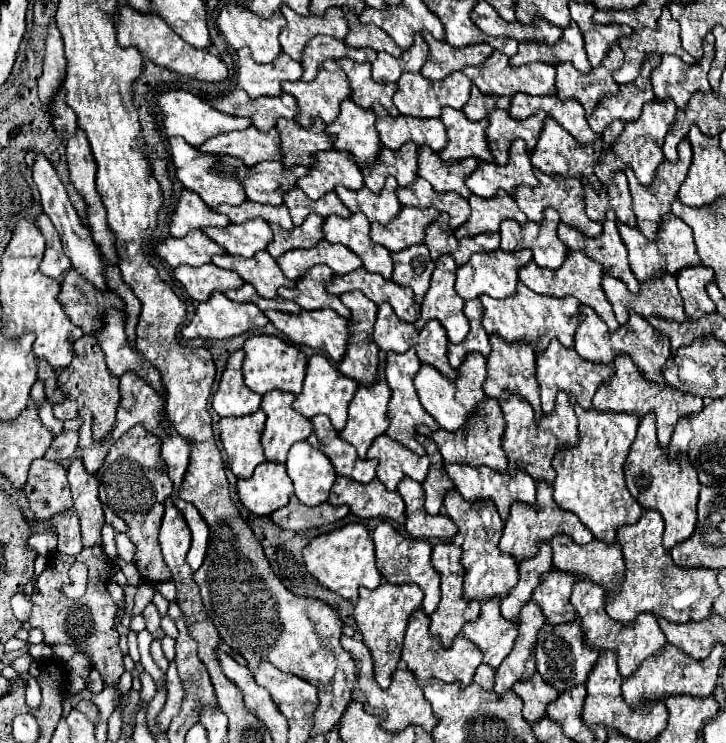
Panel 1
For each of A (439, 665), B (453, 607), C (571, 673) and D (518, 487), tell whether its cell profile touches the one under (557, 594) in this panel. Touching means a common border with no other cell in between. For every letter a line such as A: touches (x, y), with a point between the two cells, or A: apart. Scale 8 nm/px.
A: apart
B: apart
C: touches (560, 624)
D: apart

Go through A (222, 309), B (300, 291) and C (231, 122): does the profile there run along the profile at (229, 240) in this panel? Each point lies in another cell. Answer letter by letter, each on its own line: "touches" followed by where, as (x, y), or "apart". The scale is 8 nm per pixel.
A: apart
B: apart
C: apart

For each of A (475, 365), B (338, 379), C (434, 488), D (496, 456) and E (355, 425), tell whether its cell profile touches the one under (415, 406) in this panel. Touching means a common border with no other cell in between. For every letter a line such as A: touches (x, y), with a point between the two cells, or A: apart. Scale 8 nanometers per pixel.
A: touches (421, 402)
B: apart
C: touches (421, 444)
D: touches (427, 426)
E: touches (387, 405)

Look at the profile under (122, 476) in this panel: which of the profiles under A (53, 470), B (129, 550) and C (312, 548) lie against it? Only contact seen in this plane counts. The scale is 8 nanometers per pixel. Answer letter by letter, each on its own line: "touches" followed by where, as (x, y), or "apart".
A: apart
B: touches (133, 544)
C: apart

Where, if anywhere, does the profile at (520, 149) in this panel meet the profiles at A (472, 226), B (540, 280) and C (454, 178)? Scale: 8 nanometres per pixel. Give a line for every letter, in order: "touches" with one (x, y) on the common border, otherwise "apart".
A: touches (494, 196)
B: apart
C: touches (470, 176)

